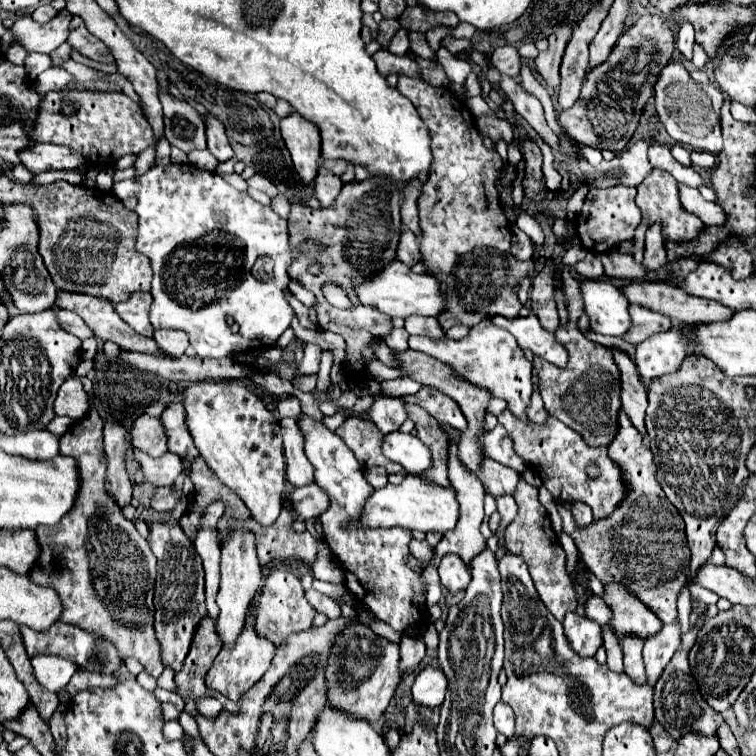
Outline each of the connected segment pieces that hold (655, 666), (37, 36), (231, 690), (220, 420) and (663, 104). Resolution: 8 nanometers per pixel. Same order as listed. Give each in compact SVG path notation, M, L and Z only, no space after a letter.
M679 622L675 624L665 624L661 634L655 634L645 640L643 646L643 662L645 662L645 672L647 672L647 684L653 688L657 684L657 678L669 664L671 656L681 644L679 636Z
M67 10L59 12L47 24L39 24L31 16L23 16L15 22L13 32L17 34L21 46L27 52L51 54L55 48L59 48L67 40L69 22L71 22L71 14Z
M245 624L239 638L235 640L233 646L223 646L219 656L215 658L213 666L209 668L207 676L205 676L205 684L217 692L221 692L223 696L227 696L229 700L237 702L255 682L259 682L259 678L265 674L265 670L269 670L271 666L271 660L273 660L273 654L275 654L275 646L257 636L255 628Z
M197 382L183 392L187 426L213 474L229 486L261 526L271 526L283 508L285 456L277 418L243 382Z
M679 62L667 64L661 70L659 80L655 84L655 108L667 134L677 144L687 146L689 150L711 152L711 154L723 150L721 122L719 122L721 102L723 102L723 94L719 88L715 88L713 84L695 82Z

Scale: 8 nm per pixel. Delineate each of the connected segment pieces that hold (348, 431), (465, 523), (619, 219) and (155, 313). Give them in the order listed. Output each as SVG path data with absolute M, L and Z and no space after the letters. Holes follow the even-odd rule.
M347 418L335 434L351 448L361 466L383 466L387 472L401 472L403 468L397 462L389 460L381 452L383 432L377 426L371 426L369 420Z
M441 424L447 432L449 432L449 438L451 438L451 448L449 448L449 480L451 480L451 486L455 488L455 492L457 492L457 500L459 500L459 522L457 522L457 526L455 526L455 530L451 530L451 532L445 532L445 536L443 536L443 540L437 544L437 548L435 548L435 562L443 556L443 554L447 554L447 552L453 552L453 554L457 554L467 566L469 566L469 562L477 556L477 554L481 554L481 550L485 550L485 538L481 536L481 532L479 532L479 526L481 526L481 522L483 522L483 496L485 496L485 490L483 490L483 486L481 486L481 480L477 478L477 476L473 476L473 474L469 474L469 470L465 470L465 466L461 466L461 462L459 462L459 458L457 458L457 444L459 444L459 432L457 430L453 430L451 426L445 426L445 424Z
M613 186L605 190L591 188L585 198L581 214L575 218L575 230L585 250L607 252L611 248L617 248L625 240L633 240L639 222L641 222L641 210L637 210L635 204L635 188L627 186Z
M193 164L153 166L138 180L114 183L112 189L119 199L137 199L139 226L135 248L151 260L153 268L153 304L149 312L153 328L183 330L201 358L225 358L271 346L289 328L293 308L287 304L283 290L289 286L287 266L297 258L297 250L289 250L287 222L269 206L255 202L247 192L235 190L219 174L199 170ZM259 256L269 256L275 262L273 278L267 282L257 280L251 272Z

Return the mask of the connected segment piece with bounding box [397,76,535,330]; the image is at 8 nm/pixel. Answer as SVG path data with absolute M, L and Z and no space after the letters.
M399 76L397 90L413 102L431 130L433 164L429 182L423 184L421 196L417 198L417 208L423 234L423 264L441 282L441 292L449 306L437 320L449 330L455 324L471 328L493 314L517 318L523 304L513 292L513 286L521 278L535 274L535 262L519 262L509 252L511 228L495 188L503 166L501 156L483 144L471 110L449 88L433 88L423 80Z

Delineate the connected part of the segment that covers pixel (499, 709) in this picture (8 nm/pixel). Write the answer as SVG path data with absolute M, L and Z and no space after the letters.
M499 702L495 706L495 728L507 738L513 736L513 732L515 732L515 714L513 714L511 706L507 706L503 702Z

